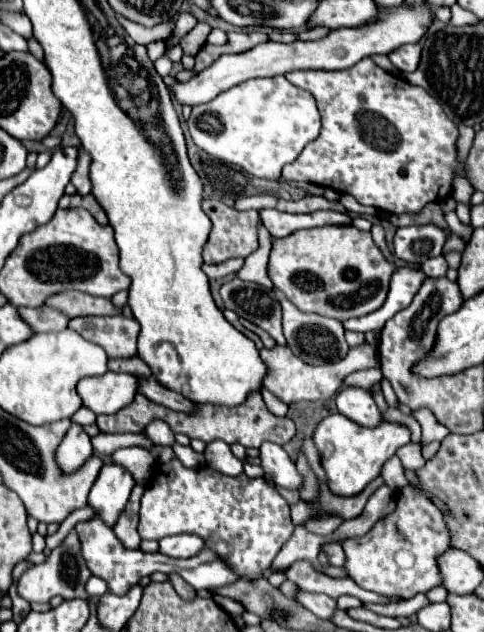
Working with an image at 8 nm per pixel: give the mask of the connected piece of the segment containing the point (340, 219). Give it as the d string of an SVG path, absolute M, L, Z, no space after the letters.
M259 209L261 223L273 237L287 237L297 229L311 229L319 225L349 225L351 217L335 211L315 211L315 213L281 213L277 209Z

